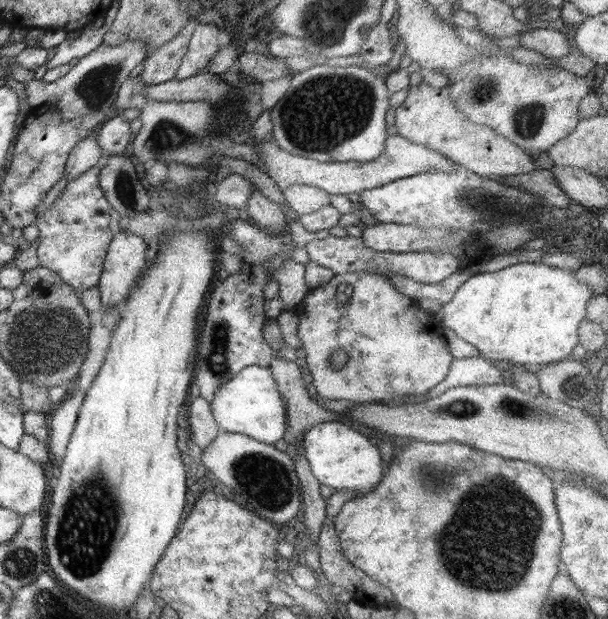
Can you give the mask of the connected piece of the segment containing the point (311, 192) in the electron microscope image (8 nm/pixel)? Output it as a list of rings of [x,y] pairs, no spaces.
[[[295,183],[283,190],[282,194],[294,217],[310,214],[330,203],[329,193],[309,185]]]

